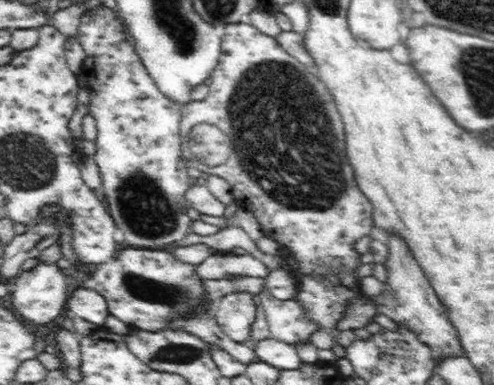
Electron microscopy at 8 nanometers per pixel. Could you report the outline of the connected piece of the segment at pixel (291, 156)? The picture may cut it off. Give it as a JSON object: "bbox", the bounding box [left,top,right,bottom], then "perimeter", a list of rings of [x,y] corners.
{"bbox":[180,22,374,331],"perimeter":[[[242,22],[227,23],[220,30],[221,54],[218,65],[210,74],[209,94],[202,101],[192,100],[181,107],[180,133],[186,136],[194,125],[210,123],[226,135],[234,135],[240,161],[230,161],[230,165],[240,167],[242,173],[218,173],[218,165],[208,165],[190,156],[187,165],[209,175],[224,177],[234,200],[256,216],[263,235],[280,244],[281,257],[293,258],[297,263],[297,268],[291,273],[298,285],[295,297],[304,306],[306,318],[320,324],[320,329],[334,331],[350,300],[362,295],[358,284],[360,279],[353,275],[355,267],[362,264],[359,258],[362,254],[354,250],[353,244],[369,235],[374,225],[372,204],[360,190],[352,165],[340,157],[340,139],[330,123],[340,121],[332,94],[315,73],[292,57],[275,37]]]}

